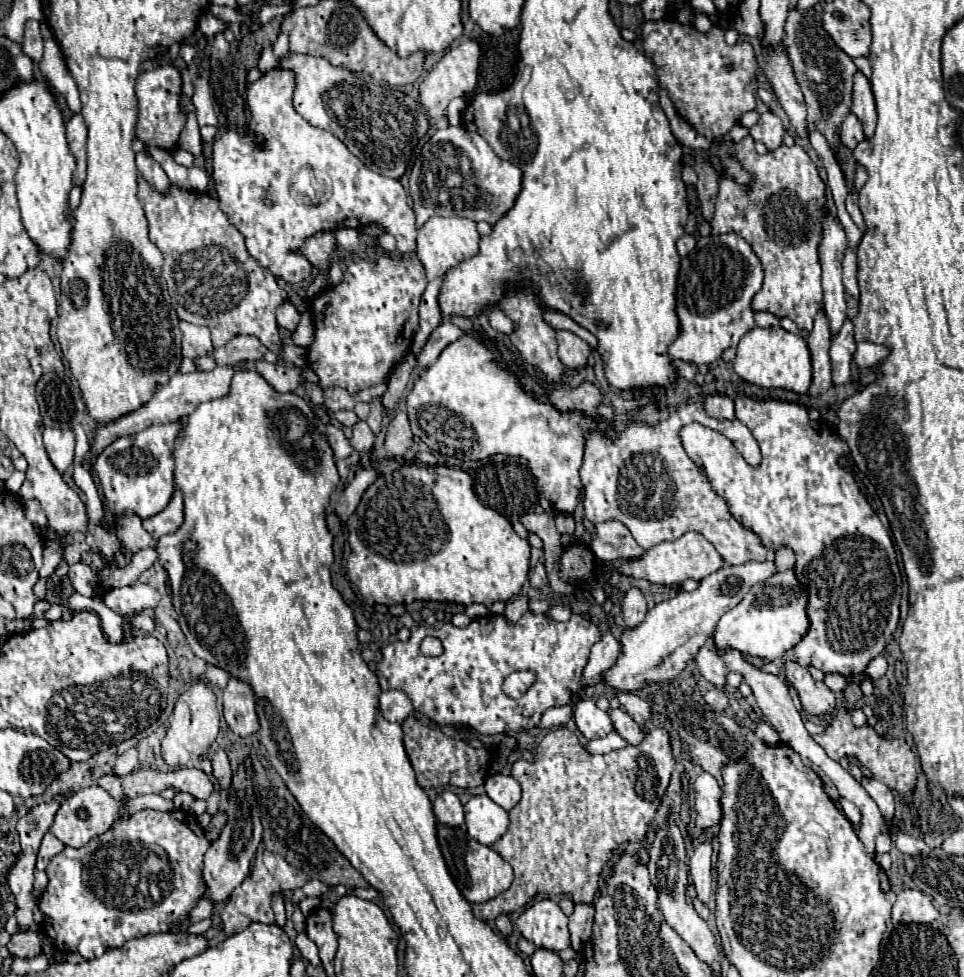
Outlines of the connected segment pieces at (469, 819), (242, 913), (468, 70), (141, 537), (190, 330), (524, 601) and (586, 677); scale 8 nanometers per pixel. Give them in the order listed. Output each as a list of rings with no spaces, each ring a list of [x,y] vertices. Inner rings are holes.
[[[486,794],[472,796],[466,802],[464,812],[468,834],[480,844],[494,844],[508,828],[508,812],[494,804]]]
[[[260,852],[256,854],[256,862],[254,868],[250,872],[250,876],[230,894],[224,912],[220,914],[220,928],[226,936],[234,936],[238,932],[242,932],[244,928],[248,928],[252,922],[260,922],[260,924],[274,924],[274,912],[272,912],[272,898],[284,890],[294,890],[294,888],[302,888],[308,882],[306,872],[302,872],[300,868],[294,868],[292,864],[288,864],[286,860],[282,860],[282,856],[274,854],[274,852]]]
[[[464,40],[458,46],[450,48],[430,70],[430,74],[420,84],[420,104],[426,110],[426,114],[432,120],[444,118],[448,102],[454,96],[464,96],[476,88],[478,80],[478,58],[480,58],[480,46],[474,40]]]
[[[116,516],[116,536],[130,552],[138,552],[156,544],[154,538],[142,528],[142,520],[136,516]]]
[[[180,322],[180,330],[184,334],[184,338],[182,338],[182,356],[198,358],[198,356],[204,356],[212,350],[210,330],[206,326]]]
[[[516,596],[514,600],[510,600],[510,602],[506,604],[504,616],[506,616],[508,620],[516,622],[516,620],[518,620],[526,610],[528,610],[528,602],[530,602],[530,598],[528,598],[528,596]]]
[[[612,632],[602,634],[602,638],[590,650],[590,660],[588,660],[588,664],[582,672],[582,680],[580,680],[582,688],[592,688],[594,684],[598,684],[602,672],[614,664],[618,654],[620,654],[620,644],[612,636]]]

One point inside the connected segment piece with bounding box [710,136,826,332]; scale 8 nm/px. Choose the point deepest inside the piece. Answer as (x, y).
(780, 217)

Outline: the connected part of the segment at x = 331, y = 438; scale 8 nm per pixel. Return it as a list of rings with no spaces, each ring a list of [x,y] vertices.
[[[328,424],[328,428],[326,428],[326,438],[328,438],[328,444],[330,444],[336,460],[338,460],[338,458],[346,458],[348,454],[354,452],[352,446],[350,446],[350,442],[346,440],[344,432],[342,432],[338,426]]]

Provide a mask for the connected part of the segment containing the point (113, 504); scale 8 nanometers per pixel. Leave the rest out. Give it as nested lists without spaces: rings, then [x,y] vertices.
[[[180,422],[150,426],[134,436],[122,436],[102,450],[94,464],[94,474],[112,514],[136,514],[146,520],[166,508],[174,492],[172,444],[178,430]]]

